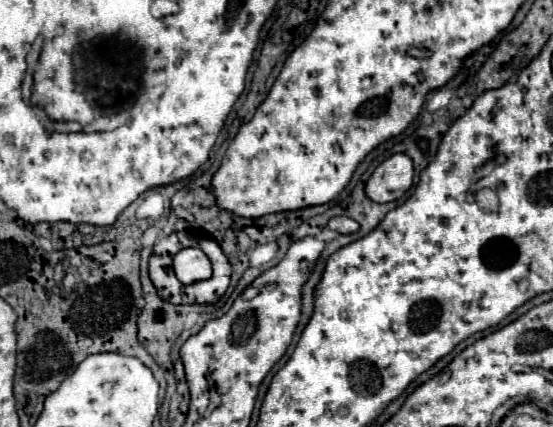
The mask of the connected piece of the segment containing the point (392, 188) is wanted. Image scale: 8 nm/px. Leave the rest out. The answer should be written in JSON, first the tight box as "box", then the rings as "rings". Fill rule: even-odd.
{"box":[365,153,414,203],"rings":[[[397,153],[385,159],[374,170],[365,186],[365,193],[376,203],[387,203],[402,198],[412,187],[414,166],[412,159]]]}

